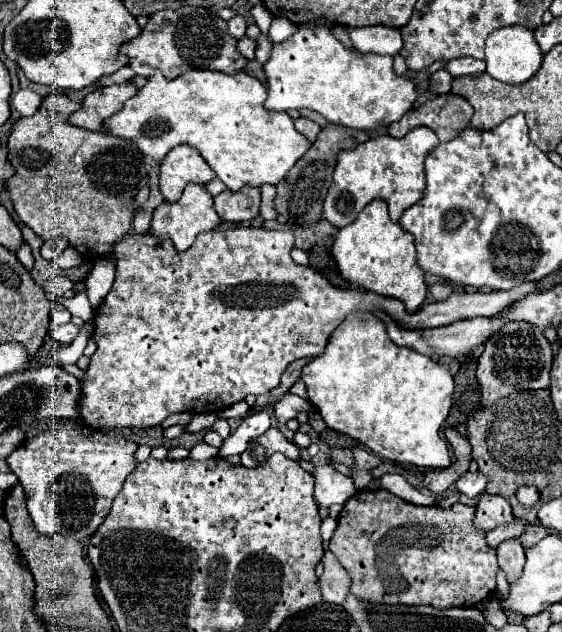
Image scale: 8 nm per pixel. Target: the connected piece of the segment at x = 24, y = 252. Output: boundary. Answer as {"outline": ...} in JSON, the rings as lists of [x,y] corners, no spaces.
{"outline":[[[24,243],[18,251],[16,251],[16,257],[20,259],[20,263],[30,271],[30,269],[34,269],[34,257],[32,257],[32,253],[30,253],[30,247],[28,247],[28,243]]]}

